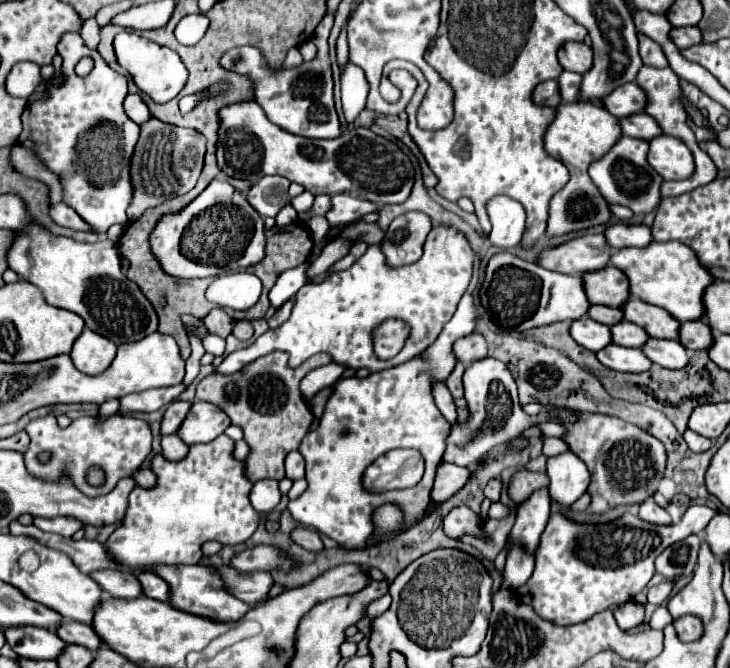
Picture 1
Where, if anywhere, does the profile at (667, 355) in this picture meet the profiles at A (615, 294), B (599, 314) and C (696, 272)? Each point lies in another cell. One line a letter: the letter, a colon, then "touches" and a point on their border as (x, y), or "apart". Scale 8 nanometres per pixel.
A: apart
B: apart
C: apart

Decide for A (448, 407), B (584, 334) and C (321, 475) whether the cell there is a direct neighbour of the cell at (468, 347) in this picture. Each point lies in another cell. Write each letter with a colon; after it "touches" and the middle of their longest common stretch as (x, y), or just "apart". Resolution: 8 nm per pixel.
A: apart
B: apart
C: touches (456, 341)

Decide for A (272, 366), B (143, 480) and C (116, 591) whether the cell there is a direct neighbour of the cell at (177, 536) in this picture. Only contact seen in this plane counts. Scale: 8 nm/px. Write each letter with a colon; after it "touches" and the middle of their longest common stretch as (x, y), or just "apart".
A: touches (243, 473)
B: touches (156, 482)
C: touches (127, 568)

